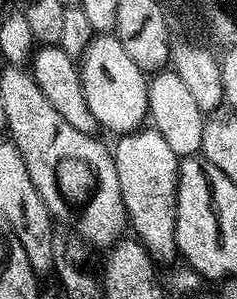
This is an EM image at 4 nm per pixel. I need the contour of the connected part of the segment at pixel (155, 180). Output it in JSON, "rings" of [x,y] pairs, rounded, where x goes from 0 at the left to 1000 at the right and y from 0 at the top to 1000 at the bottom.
{"rings":[[[641,418],[549,438],[489,472],[494,482],[473,482],[468,515],[485,579],[502,592],[502,645],[519,659],[527,726],[557,783],[591,803],[650,870],[743,870],[751,849],[738,739],[747,736],[755,522],[722,512],[696,462]]]}

